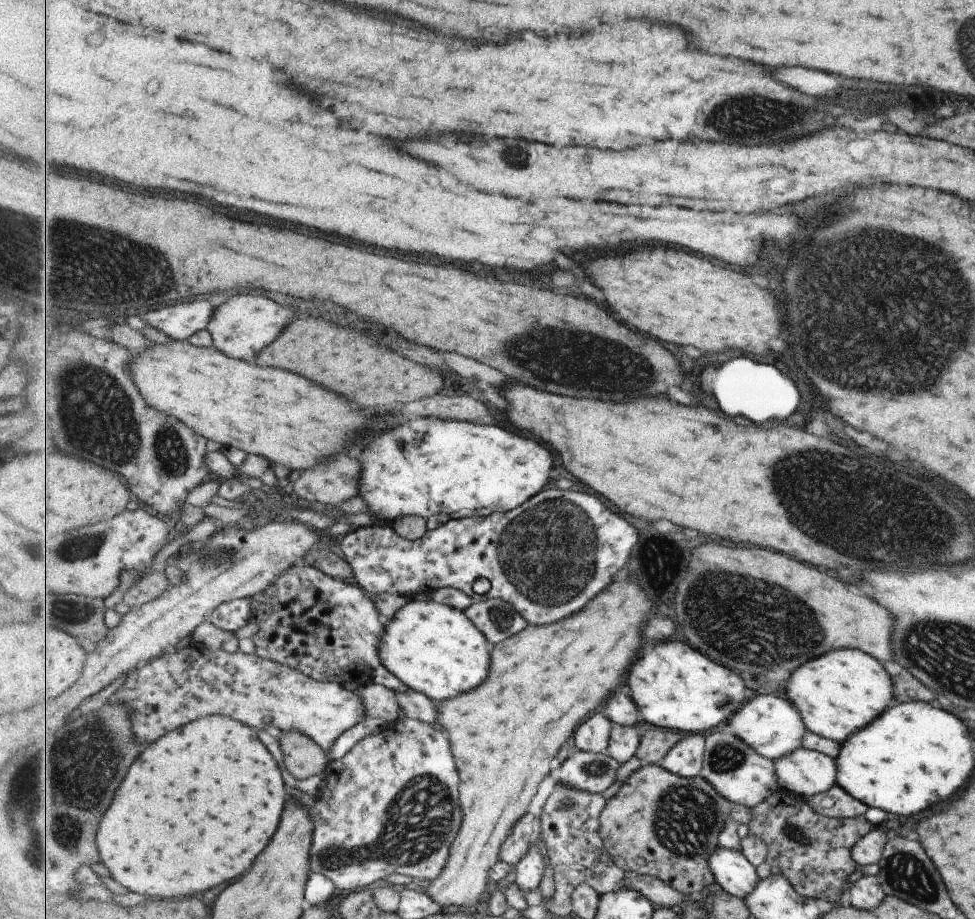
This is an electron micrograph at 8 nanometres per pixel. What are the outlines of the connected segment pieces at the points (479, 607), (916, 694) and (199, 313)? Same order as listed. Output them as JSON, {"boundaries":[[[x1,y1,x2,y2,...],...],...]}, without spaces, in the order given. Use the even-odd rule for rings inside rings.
{"boundaries":[[[499,599,476,602,465,610,465,614,494,645,519,634,530,625,515,606]],[[883,662,883,670,889,674,889,680,893,684,893,698,896,702,909,702,913,700,925,700,929,702,935,698,935,692,927,690,923,684,919,684,917,678,909,676,909,670,895,662]],[[209,298,169,304,146,313,145,324,174,341,189,341,195,333,207,329,216,306]]]}

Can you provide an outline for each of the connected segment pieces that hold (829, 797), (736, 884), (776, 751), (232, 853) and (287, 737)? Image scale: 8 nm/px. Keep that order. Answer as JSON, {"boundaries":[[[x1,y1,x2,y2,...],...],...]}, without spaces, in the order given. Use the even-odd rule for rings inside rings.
{"boundaries":[[[837,785,831,786,825,792,814,794,808,801,815,812,836,819,861,816,868,808]],[[718,845,709,858,709,866,715,874,716,886,737,898,747,898,762,880,755,863,741,850]],[[771,694,756,696,751,702,745,702,726,724,725,730,737,734,761,756,773,760,779,760,802,748,803,734,806,730,806,726,803,726,803,716,797,710,797,706,793,702,789,702,786,696,779,698,779,696,771,696]],[[207,716,197,722,191,722,191,726,183,726,183,730,175,730,175,732,163,736,159,742,151,744,143,752,143,758,139,758,139,762,135,762,135,766,131,766,131,774,127,774,127,782,123,782,123,786,119,788,117,804,113,804,113,808,105,814,103,826,97,832,99,856,113,880,125,886,129,891,147,894,150,899,161,898,164,900,171,896,187,896,187,894,205,892,207,888,215,888,223,882,231,882,231,880,239,878,253,866,257,856,269,846,271,838,275,836,281,816,283,816,283,808,287,808,287,801,287,786,285,786,283,774,281,774,281,768,279,768,275,756,255,736,255,730,228,716]],[[301,732,275,733,283,750,287,772,297,780,323,774,329,765,329,756,313,738]]]}

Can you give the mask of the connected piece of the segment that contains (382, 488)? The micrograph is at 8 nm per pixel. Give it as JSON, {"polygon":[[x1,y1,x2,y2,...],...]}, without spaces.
{"polygon":[[417,418,379,436,377,442,365,450,363,466,365,472,360,483,360,497,365,498,369,513,391,524,406,516,431,518,445,514,449,519,464,519,475,515,490,517,497,512,509,512,539,494,551,482,555,456,535,438,527,438,509,428,441,418]]}

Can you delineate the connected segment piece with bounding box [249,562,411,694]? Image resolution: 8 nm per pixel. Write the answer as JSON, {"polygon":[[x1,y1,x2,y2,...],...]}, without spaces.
{"polygon":[[302,562,291,566,277,583,273,582,263,592,250,597,255,624,259,632,253,636,256,653,264,659,287,664,295,670,304,672,311,678,323,682,355,682,361,686,377,683,397,692,409,692,411,688,400,678,391,674,381,662,379,644,385,636,386,622,379,614,373,596,354,581,333,578,326,572]]}

